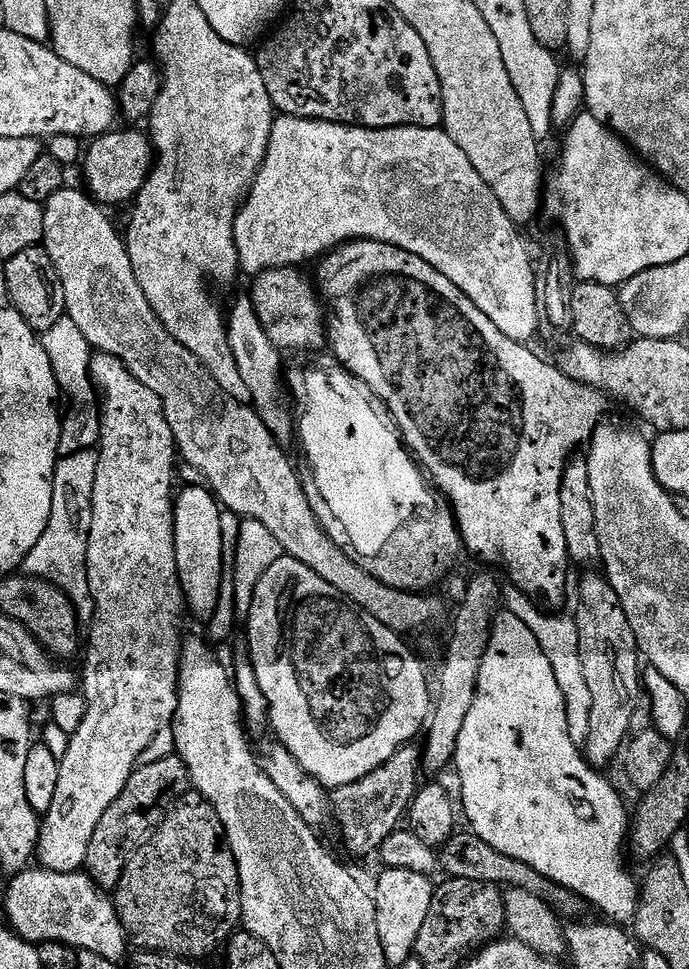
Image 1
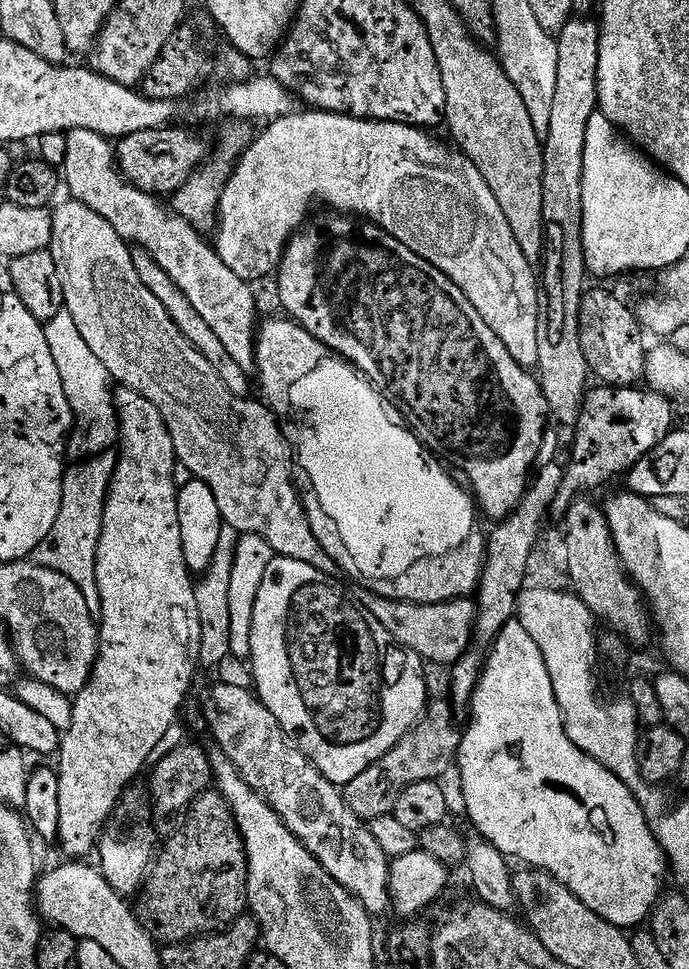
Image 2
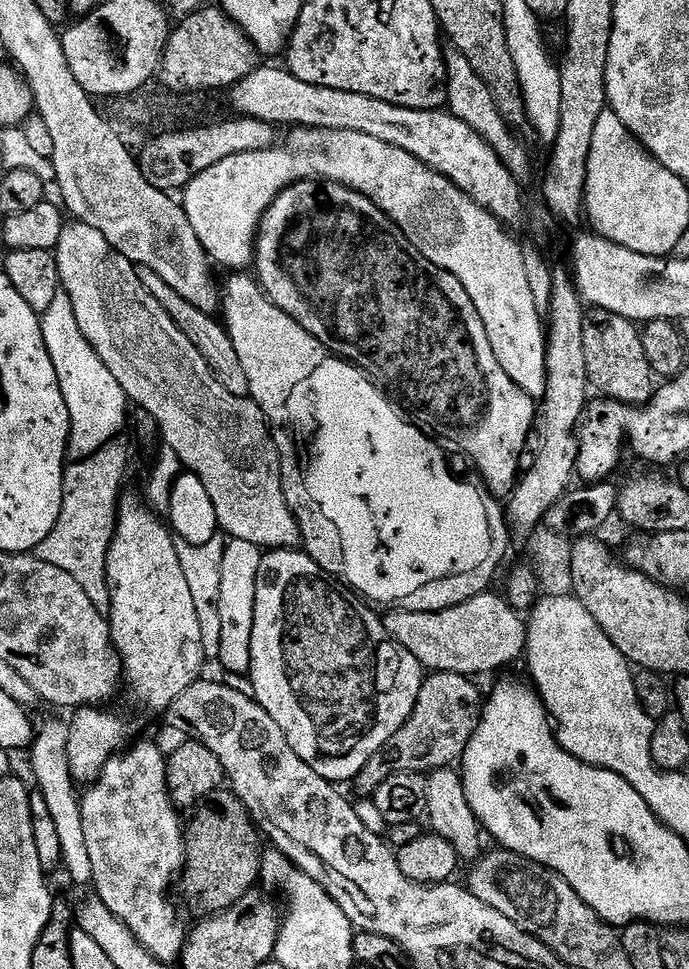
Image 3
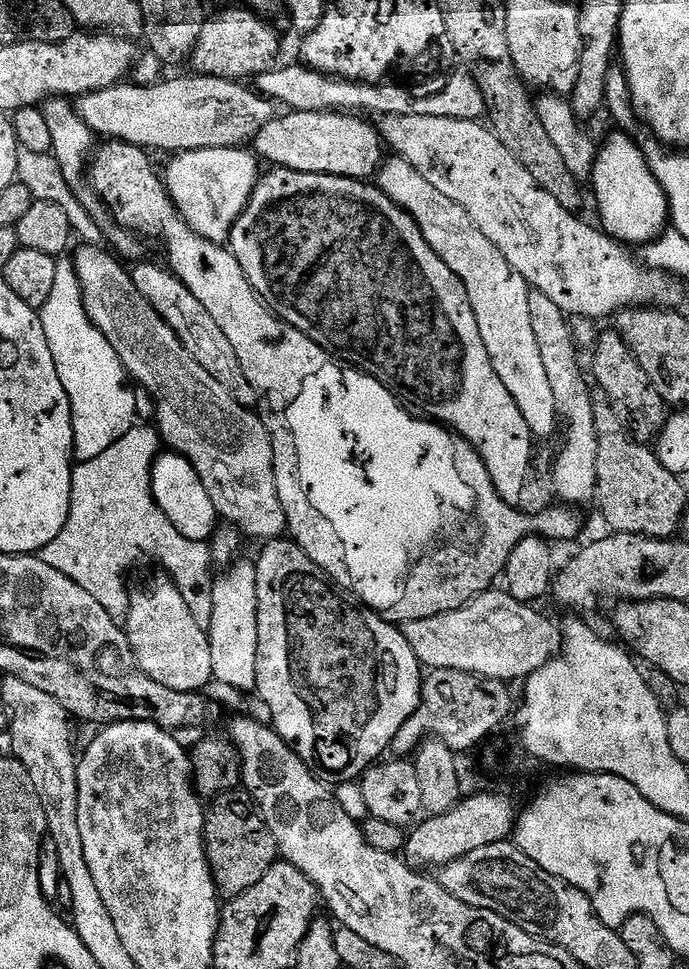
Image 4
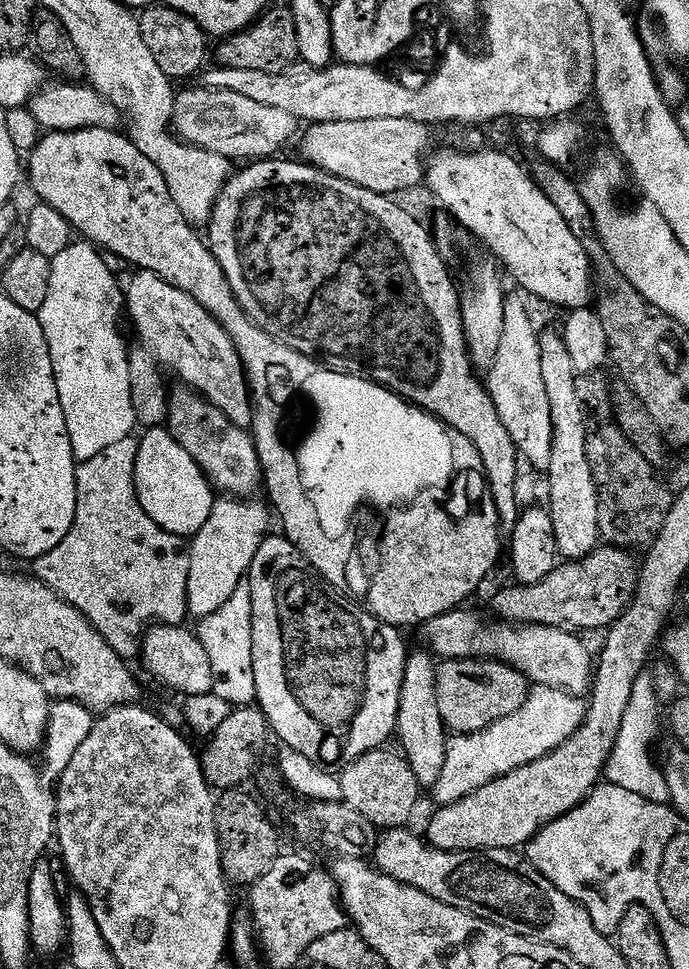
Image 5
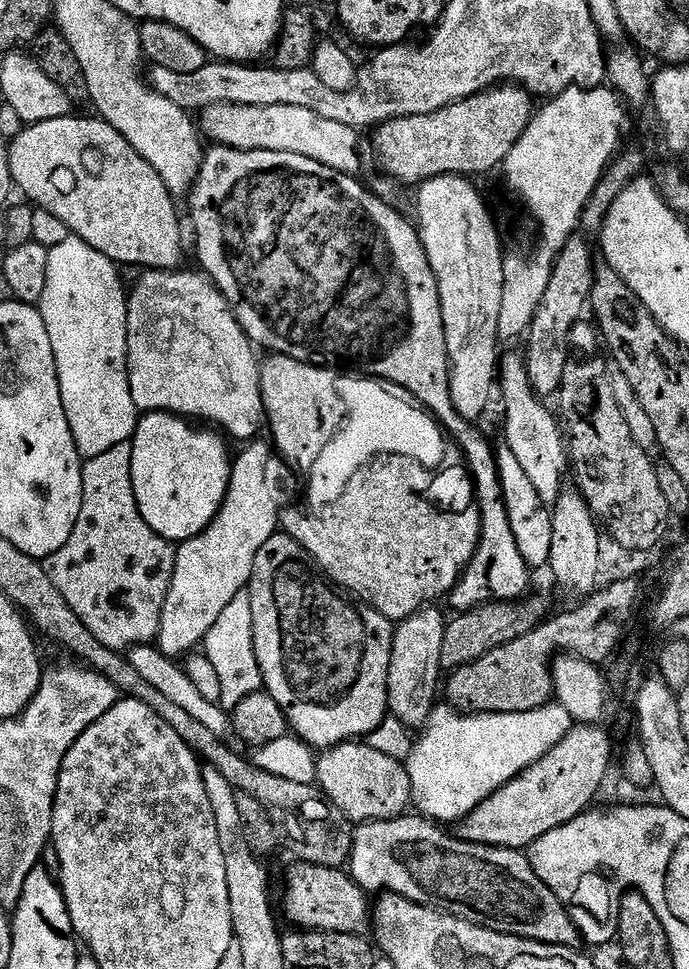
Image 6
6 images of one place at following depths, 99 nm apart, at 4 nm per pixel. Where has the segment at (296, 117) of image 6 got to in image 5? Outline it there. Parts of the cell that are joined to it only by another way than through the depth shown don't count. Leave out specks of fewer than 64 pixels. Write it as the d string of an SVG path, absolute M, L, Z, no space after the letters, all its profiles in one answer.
M203 86L188 88L177 95L172 122L182 140L224 156L230 162L255 162L283 153L280 151L291 142L292 135L294 140L298 127L296 117L286 110L278 110L278 106L264 106L262 102L254 102L254 98L230 90Z

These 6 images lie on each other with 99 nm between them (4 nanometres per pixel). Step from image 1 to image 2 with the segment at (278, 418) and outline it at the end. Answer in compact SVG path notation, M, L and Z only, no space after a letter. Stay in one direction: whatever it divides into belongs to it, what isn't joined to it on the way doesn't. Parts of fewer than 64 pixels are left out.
M74 130L66 135L66 162L62 169L62 180L66 185L67 195L82 202L102 214L114 230L129 245L151 254L154 262L166 270L170 282L186 294L190 306L198 310L202 322L214 330L218 342L222 342L226 354L238 362L246 373L256 370L256 296L252 293L253 285L238 278L226 262L216 253L215 247L202 240L190 224L177 216L171 207L164 208L157 197L135 188L120 174L120 165L116 162L116 149L113 141L105 136L94 134L92 130Z

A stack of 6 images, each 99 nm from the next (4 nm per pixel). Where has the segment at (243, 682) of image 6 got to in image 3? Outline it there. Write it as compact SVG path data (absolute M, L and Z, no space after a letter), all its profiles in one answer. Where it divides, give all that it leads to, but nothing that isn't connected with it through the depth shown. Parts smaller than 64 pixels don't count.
M228 540L226 554L222 560L222 634L218 651L220 664L228 672L243 677L250 670L250 638L254 634L254 610L258 594L258 572L262 566L264 552L254 542Z

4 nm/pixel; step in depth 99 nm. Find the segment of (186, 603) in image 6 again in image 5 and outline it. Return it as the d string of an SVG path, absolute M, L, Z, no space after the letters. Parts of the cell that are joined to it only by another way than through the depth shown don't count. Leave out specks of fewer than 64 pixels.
M256 498L217 499L216 505L210 510L210 518L206 518L206 526L202 526L202 530L198 530L195 536L191 537L190 555L192 557L192 562L190 564L190 578L188 579L188 611L193 617L195 615L196 618L209 616L214 610L218 610L218 606L222 606L222 602L226 602L226 598L230 598L230 594L234 594L234 590L238 590L240 584L245 583L248 572L252 568L252 563L254 562L254 554L258 554L258 546L262 546L264 537L269 535L270 532L270 528L268 528L268 512L270 514L270 508L267 503L264 504L259 504Z

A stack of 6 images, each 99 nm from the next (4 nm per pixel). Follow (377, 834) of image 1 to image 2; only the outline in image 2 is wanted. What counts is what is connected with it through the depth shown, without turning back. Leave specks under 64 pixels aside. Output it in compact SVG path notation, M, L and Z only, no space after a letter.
M433 699L408 735L403 736L377 764L371 764L362 770L362 774L358 774L358 778L343 785L344 800L360 820L371 822L383 816L391 816L398 802L398 794L402 794L406 786L427 780L439 781L440 776L447 774L448 767L457 763L462 728L456 725L457 713L453 705L447 699L444 700Z

